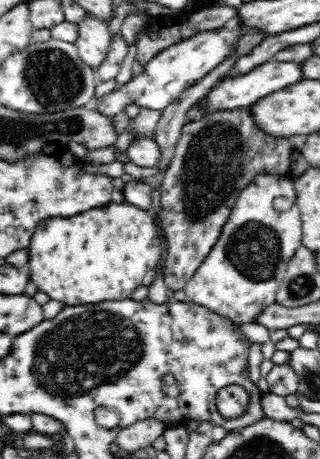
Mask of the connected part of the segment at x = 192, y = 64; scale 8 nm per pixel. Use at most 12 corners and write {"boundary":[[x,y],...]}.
{"boundary":[[238,18],[159,53],[92,106],[163,111],[236,53]]}

